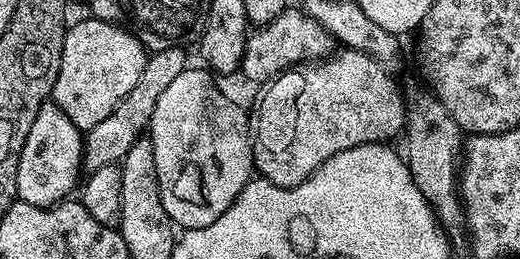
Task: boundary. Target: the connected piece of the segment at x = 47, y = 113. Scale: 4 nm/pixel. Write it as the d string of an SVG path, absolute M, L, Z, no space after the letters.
M47 103L40 107L36 119L32 123L32 131L26 133L22 144L22 153L18 156L18 174L16 187L17 200L27 201L33 205L57 205L69 198L79 184L82 168L83 130L78 129L55 103Z

